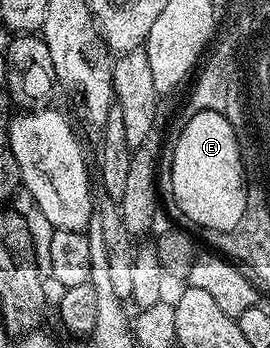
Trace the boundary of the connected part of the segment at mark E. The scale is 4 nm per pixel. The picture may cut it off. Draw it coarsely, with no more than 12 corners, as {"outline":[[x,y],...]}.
{"outline":[[218,112],[185,123],[174,201],[197,228],[242,221],[238,141]]}

